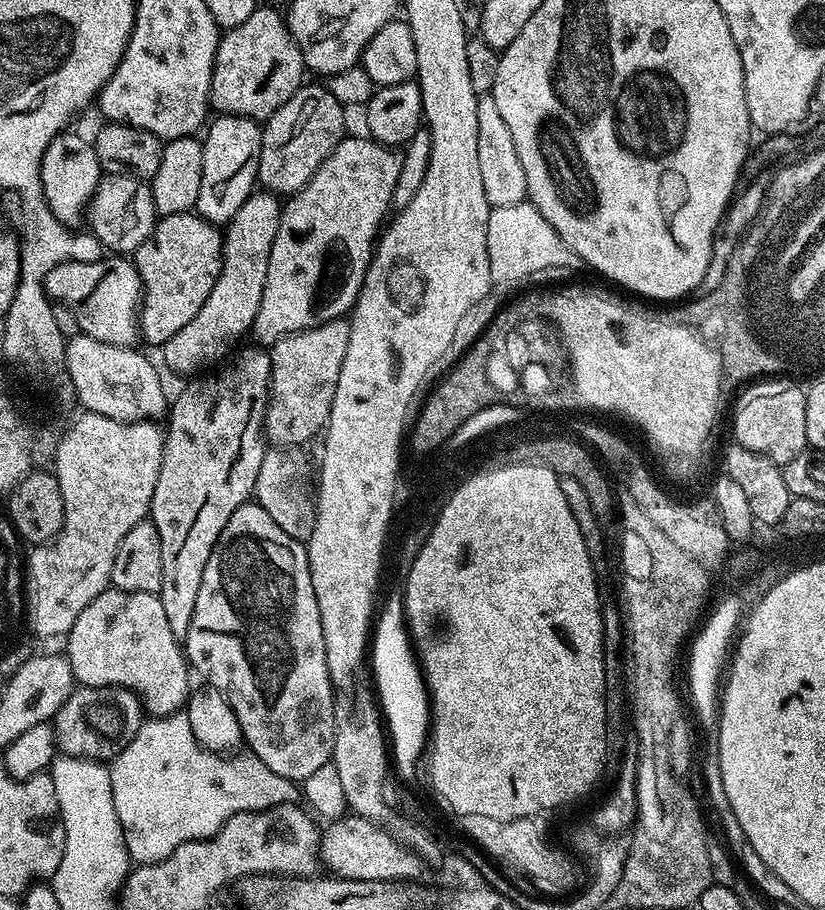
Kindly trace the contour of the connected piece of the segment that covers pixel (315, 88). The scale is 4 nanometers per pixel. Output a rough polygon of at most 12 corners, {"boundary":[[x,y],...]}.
{"boundary":[[323,83],[263,121],[259,187],[302,191],[346,135]]}

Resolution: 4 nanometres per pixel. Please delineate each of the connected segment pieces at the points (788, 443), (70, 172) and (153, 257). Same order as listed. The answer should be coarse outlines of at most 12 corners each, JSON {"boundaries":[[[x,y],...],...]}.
{"boundaries":[[[780,378],[737,398],[735,443],[784,465],[805,455],[805,389]],[[73,130],[46,146],[40,187],[60,223],[81,223],[102,169]],[[160,216],[134,253],[138,332],[163,346],[210,298],[224,237]]]}

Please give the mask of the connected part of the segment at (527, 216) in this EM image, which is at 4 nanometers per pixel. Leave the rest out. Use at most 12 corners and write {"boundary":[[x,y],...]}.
{"boundary":[[531,202],[489,211],[493,281],[578,260]]}

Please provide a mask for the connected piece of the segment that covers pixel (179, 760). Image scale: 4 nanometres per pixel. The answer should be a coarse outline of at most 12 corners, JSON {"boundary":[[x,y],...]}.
{"boundary":[[183,711],[145,719],[111,761],[137,865],[206,840],[224,764]]}

